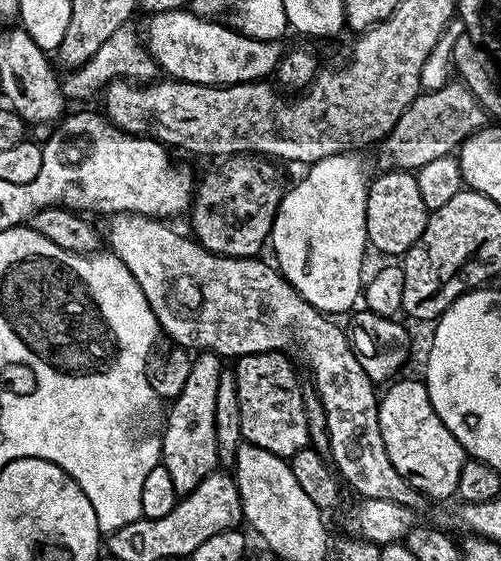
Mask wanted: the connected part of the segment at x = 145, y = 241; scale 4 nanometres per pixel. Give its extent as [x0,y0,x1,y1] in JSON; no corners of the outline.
[106,213,426,509]

